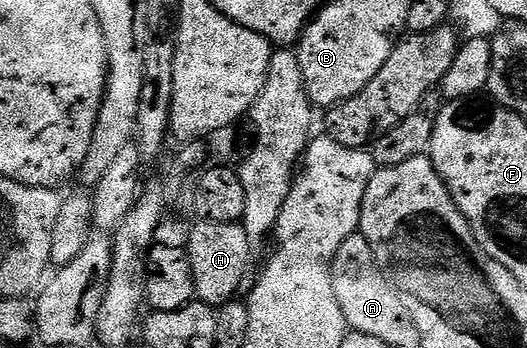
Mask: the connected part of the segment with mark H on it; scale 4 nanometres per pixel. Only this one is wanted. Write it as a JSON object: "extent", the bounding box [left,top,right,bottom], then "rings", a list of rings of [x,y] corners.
{"extent":[187,221,255,309],"rings":[[[197,221],[194,224],[189,243],[187,242],[193,294],[208,307],[219,309],[225,303],[234,302],[238,298],[237,290],[245,283],[249,258],[255,255],[255,249],[247,237],[247,229],[241,222]]]}

